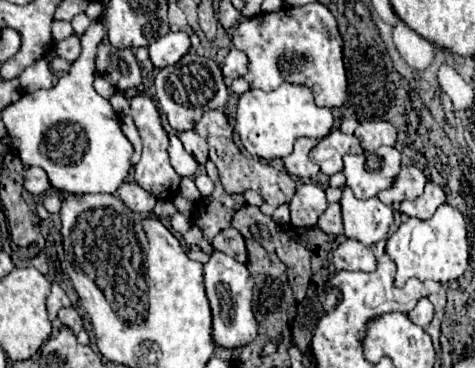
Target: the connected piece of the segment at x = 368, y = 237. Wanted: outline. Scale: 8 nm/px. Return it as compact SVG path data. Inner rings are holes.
M348 186L342 188L342 218L344 218L344 234L362 242L364 246L372 246L378 240L388 236L388 228L394 222L392 208L382 204L378 198L358 200Z

